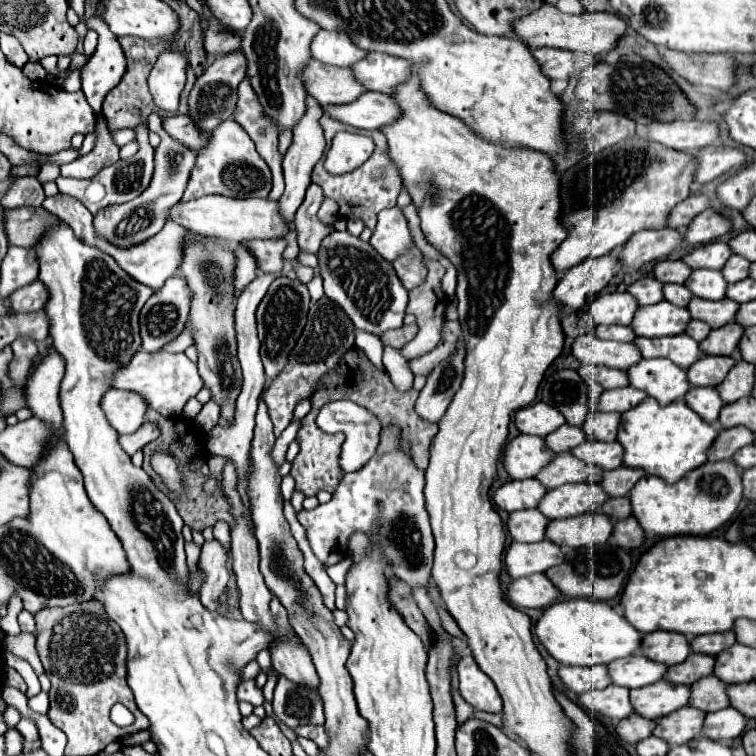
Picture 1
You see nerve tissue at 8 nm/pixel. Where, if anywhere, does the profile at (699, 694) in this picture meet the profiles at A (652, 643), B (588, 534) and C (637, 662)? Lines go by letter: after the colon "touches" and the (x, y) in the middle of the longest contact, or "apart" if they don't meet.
A: apart
B: apart
C: apart

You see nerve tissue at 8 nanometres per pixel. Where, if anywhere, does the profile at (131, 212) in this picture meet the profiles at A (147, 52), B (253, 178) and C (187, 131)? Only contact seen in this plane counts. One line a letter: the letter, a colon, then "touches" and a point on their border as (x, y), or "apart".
A: touches (154, 113)
B: touches (190, 175)
C: touches (175, 139)

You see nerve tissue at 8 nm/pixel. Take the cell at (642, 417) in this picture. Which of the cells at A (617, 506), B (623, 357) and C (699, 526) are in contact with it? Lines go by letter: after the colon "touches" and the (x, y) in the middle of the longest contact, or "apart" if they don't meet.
A: apart
B: apart
C: touches (679, 479)

